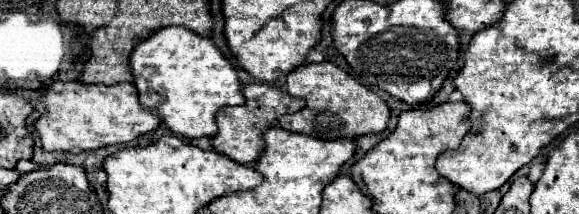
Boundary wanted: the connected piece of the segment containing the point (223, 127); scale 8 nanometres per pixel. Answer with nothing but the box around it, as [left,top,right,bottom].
[212,83,304,163]

